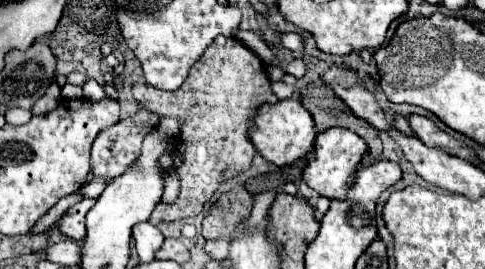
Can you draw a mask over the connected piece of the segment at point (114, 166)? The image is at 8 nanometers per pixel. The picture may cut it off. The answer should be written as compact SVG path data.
M138 106L138 110L132 116L116 122L112 128L104 128L104 132L100 132L100 136L96 136L96 140L92 144L92 160L90 160L92 162L92 174L102 176L106 182L124 174L130 168L130 164L138 158L140 144L142 144L144 136L158 128L160 118L162 118L160 114L150 112L144 106Z

